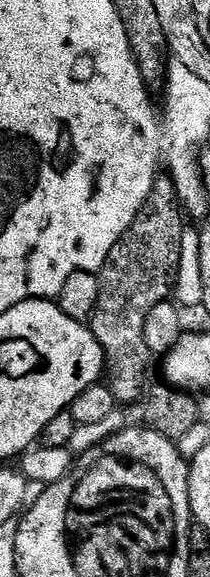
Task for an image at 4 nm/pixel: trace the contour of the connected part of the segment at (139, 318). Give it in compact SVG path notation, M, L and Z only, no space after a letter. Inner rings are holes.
M158 176L139 215L135 215L131 227L115 243L115 247L111 247L111 255L107 255L103 267L99 270L99 303L92 319L87 323L93 330L99 347L103 347L109 390L113 392L117 402L125 407L132 401L140 402L146 392L147 382L150 380L149 368L155 361L155 354L147 347L147 339L143 339L143 327L147 324L147 314L154 307L159 307L159 303L170 300L173 284L179 275L179 255L183 255L183 231L187 227L187 221L184 211L181 210L181 197L177 194L178 182L170 177Z

